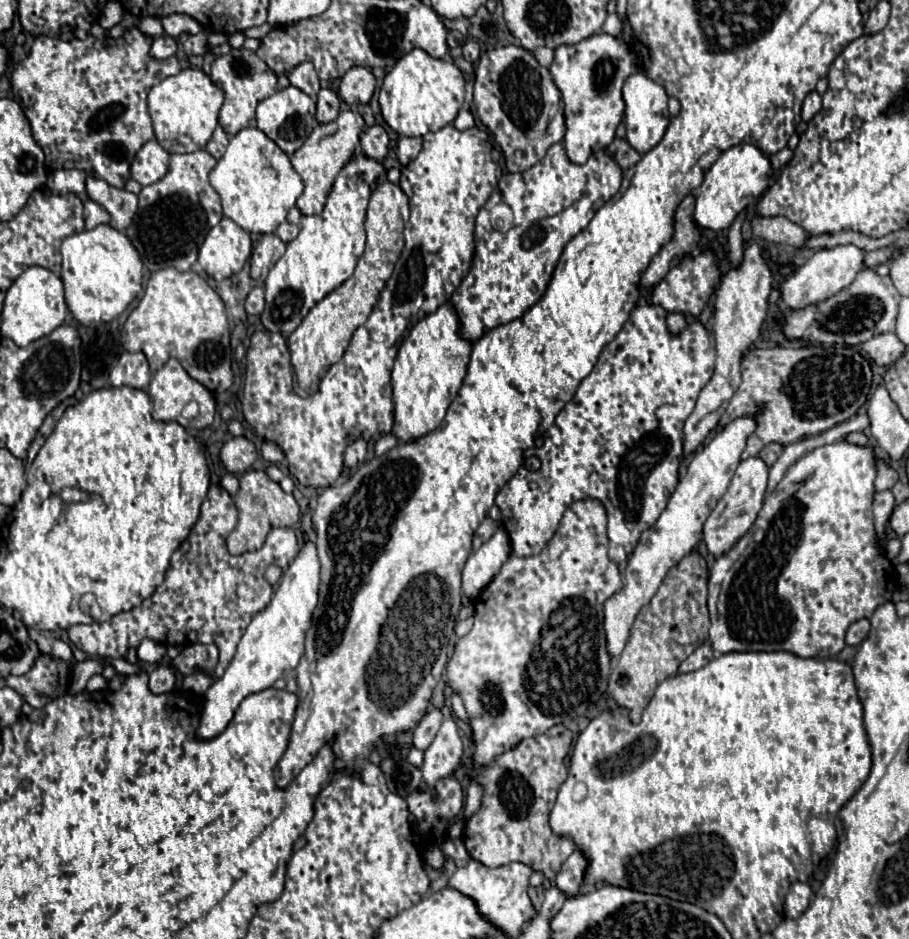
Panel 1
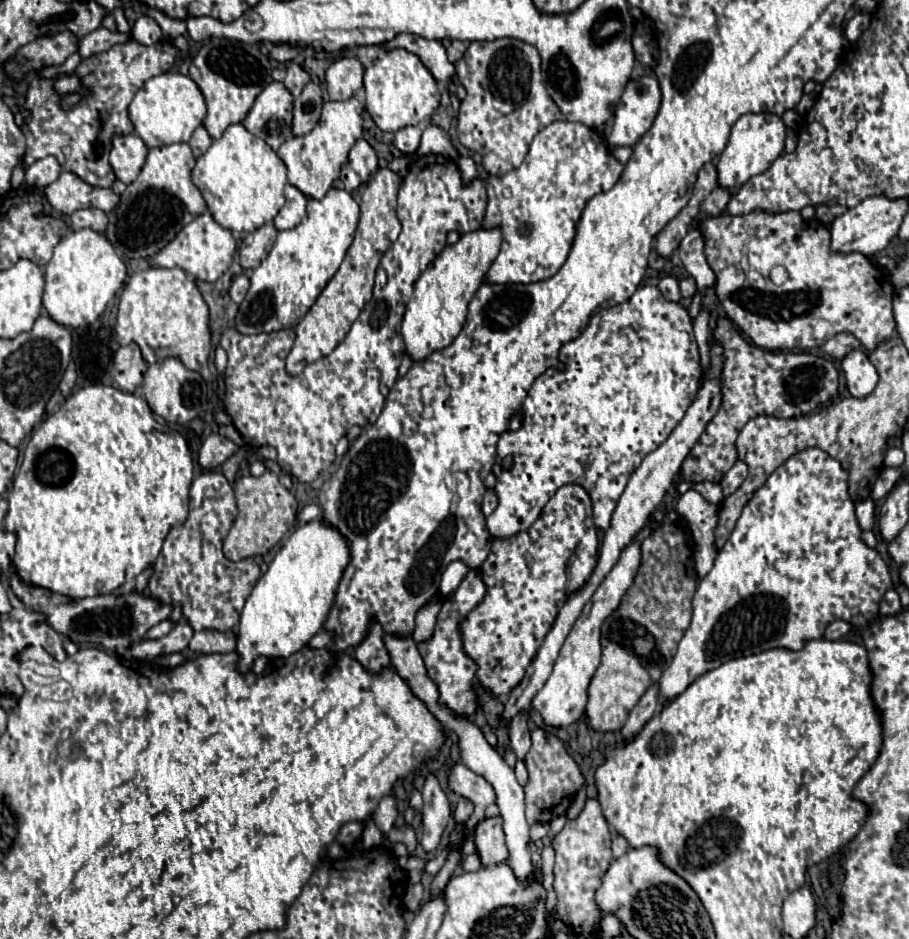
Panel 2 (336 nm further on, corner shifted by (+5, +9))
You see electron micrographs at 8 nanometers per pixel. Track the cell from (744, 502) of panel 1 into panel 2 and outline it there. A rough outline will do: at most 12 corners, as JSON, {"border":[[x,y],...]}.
{"border":[[738,459],[722,477],[724,497],[744,483],[748,465]]}

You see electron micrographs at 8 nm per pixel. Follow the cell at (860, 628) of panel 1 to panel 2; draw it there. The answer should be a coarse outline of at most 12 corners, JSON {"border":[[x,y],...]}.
{"border":[[832,621],[824,637],[842,639],[852,627],[844,621]]}

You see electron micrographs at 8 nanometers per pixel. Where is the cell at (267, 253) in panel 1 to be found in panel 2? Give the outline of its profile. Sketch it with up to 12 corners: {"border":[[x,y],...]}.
{"border":[[272,223],[248,233],[238,251],[242,269],[256,269],[270,253]]}

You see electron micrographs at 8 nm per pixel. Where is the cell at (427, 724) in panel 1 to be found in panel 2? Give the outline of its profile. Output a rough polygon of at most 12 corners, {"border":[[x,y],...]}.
{"border":[[434,775],[424,783],[422,847],[434,851],[450,821],[450,801]]}

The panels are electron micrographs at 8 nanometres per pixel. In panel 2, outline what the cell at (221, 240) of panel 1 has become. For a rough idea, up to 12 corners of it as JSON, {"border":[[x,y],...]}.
{"border":[[206,213],[190,221],[152,267],[180,267],[214,283],[232,265],[236,239]]}

